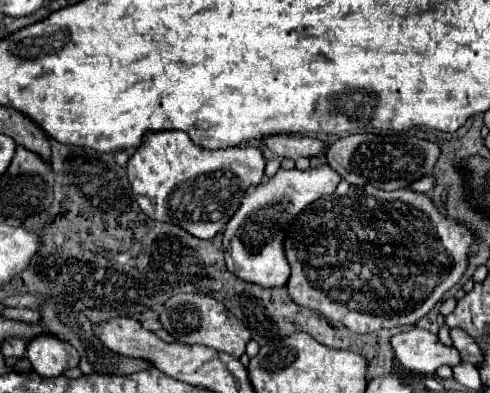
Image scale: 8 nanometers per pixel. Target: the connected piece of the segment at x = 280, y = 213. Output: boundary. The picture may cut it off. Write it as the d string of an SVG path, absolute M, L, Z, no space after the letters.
M323 165L307 171L279 169L267 183L251 187L237 215L233 215L223 231L227 269L247 283L257 283L261 287L283 287L291 273L291 267L283 253L283 239L289 223L315 199L333 193L339 181L341 177L337 171L333 171L329 165Z

